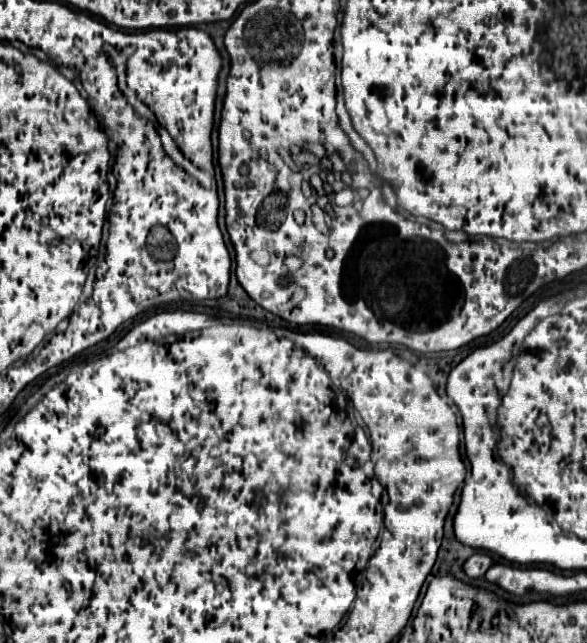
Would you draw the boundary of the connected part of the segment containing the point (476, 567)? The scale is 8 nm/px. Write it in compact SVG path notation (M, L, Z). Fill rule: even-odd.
M479 552L479 554L473 554L469 560L465 560L463 572L465 572L469 578L481 578L491 564L493 564L491 556Z

